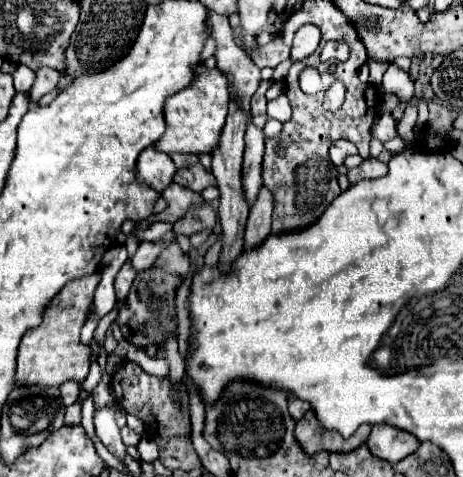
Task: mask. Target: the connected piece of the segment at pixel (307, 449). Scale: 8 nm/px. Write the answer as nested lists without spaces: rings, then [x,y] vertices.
[[[305,414],[295,426],[295,438],[307,456],[315,456],[323,450],[343,452],[343,454],[353,452],[355,448],[365,444],[369,432],[371,432],[371,426],[363,424],[363,428],[359,428],[353,436],[341,438],[337,432],[327,432],[319,428],[317,420],[311,414]]]

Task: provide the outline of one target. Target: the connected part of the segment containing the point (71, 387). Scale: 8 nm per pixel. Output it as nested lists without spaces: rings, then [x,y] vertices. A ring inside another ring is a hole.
[[[67,382],[59,386],[59,398],[65,406],[71,406],[77,400],[77,394],[79,394],[79,384],[75,382]]]

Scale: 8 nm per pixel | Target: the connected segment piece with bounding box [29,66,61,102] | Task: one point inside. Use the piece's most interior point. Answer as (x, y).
(47, 78)

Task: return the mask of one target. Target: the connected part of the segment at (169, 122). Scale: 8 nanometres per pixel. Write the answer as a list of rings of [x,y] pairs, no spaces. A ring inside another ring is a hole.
[[[203,64],[195,68],[195,78],[191,86],[181,92],[169,96],[165,100],[165,132],[153,144],[159,152],[187,152],[187,154],[211,154],[211,148],[219,142],[219,132],[225,124],[229,104],[229,88],[227,78],[217,72],[217,68],[209,70]]]

